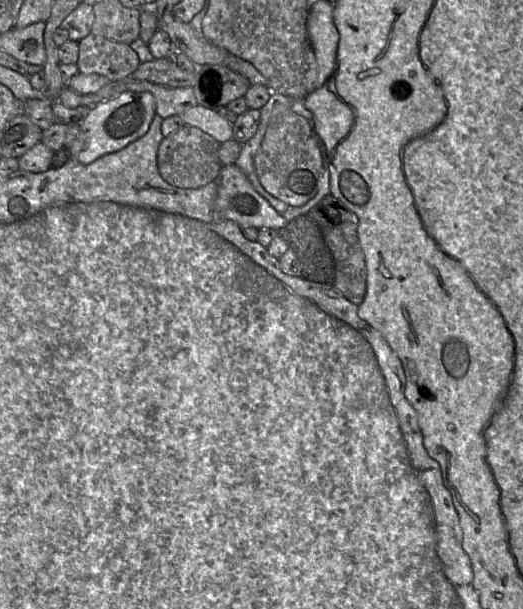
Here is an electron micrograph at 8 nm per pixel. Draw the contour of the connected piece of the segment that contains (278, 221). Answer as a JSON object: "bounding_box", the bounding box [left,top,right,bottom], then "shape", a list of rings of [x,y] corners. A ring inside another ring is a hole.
{"bounding_box":[215,165,287,230],"shape":[[[224,165],[217,178],[218,192],[215,207],[225,218],[236,222],[241,228],[255,227],[282,230],[287,224],[285,217],[279,213],[252,186],[245,173],[236,165]]]}

